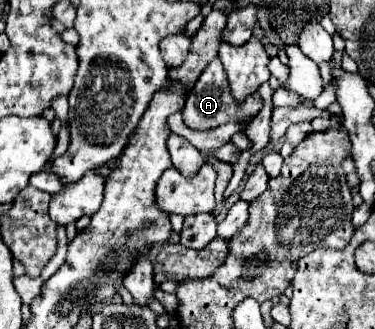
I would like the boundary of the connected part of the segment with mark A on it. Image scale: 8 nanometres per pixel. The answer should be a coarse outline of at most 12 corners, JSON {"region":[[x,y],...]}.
{"region":[[214,59],[182,111],[190,129],[252,121],[258,93],[234,101],[228,75]]}

